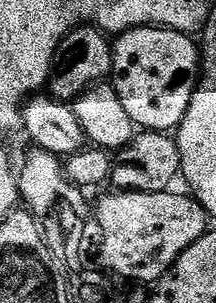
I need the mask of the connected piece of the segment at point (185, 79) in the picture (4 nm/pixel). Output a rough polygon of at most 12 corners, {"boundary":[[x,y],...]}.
{"boundary":[[141,25],[112,41],[139,130],[170,133],[200,80],[195,38]]}

